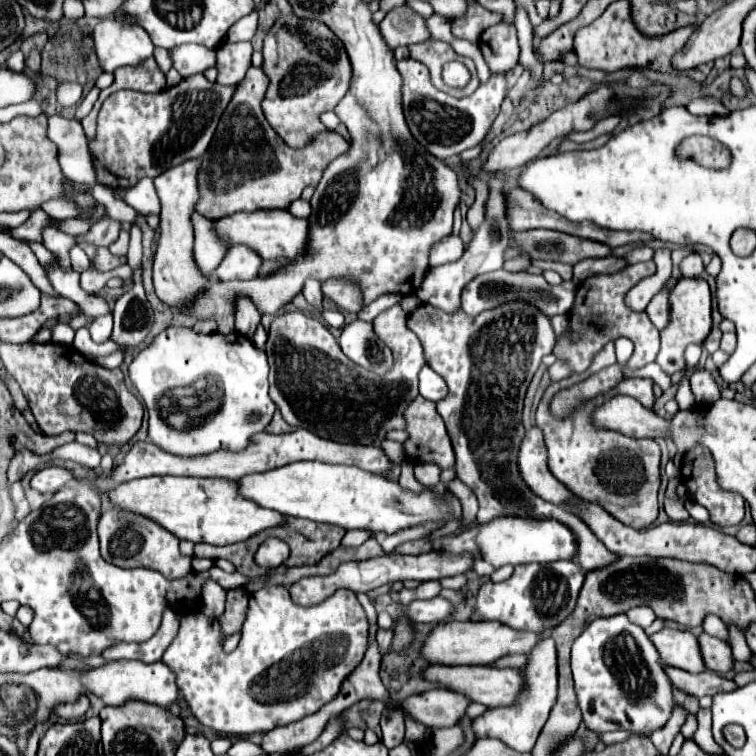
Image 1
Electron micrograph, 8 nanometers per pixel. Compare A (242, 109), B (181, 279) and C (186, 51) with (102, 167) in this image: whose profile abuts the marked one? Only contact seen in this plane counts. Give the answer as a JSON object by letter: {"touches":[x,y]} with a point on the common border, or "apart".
{"A":{"touches":[229,103]},"B":{"touches":[175,166]},"C":{"touches":[192,74]}}

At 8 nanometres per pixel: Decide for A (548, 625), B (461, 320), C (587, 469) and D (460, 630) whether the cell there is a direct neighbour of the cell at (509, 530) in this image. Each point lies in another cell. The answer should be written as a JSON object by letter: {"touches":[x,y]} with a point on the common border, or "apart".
{"A":{"touches":[543,562]},"B":{"touches":[537,519]},"C":"apart","D":"apart"}

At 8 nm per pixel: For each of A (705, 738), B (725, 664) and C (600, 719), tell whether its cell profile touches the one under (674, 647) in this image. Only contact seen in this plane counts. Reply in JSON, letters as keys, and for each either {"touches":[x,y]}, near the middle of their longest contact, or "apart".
{"A":"apart","B":{"touches":[700,653]},"C":{"touches":[656,650]}}

